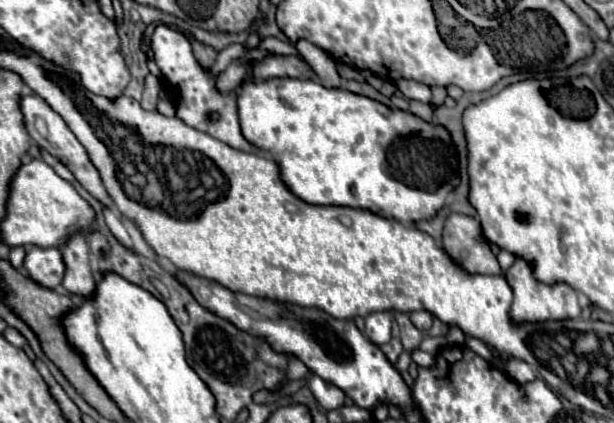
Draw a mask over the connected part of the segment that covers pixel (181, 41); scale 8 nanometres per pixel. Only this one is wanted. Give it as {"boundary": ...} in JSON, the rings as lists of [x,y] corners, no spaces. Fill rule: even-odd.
{"boundary":[[[156,26],[154,36],[152,36],[152,48],[154,48],[154,58],[156,58],[158,68],[162,70],[162,78],[166,82],[166,86],[172,86],[172,90],[176,92],[176,116],[178,118],[182,118],[188,126],[194,126],[236,150],[258,152],[240,134],[238,114],[236,114],[236,96],[234,94],[222,96],[216,92],[214,78],[198,66],[198,62],[192,54],[190,40],[182,32],[178,32],[170,26]],[[214,112],[218,114],[218,120],[210,118],[210,114],[214,114]]]}

